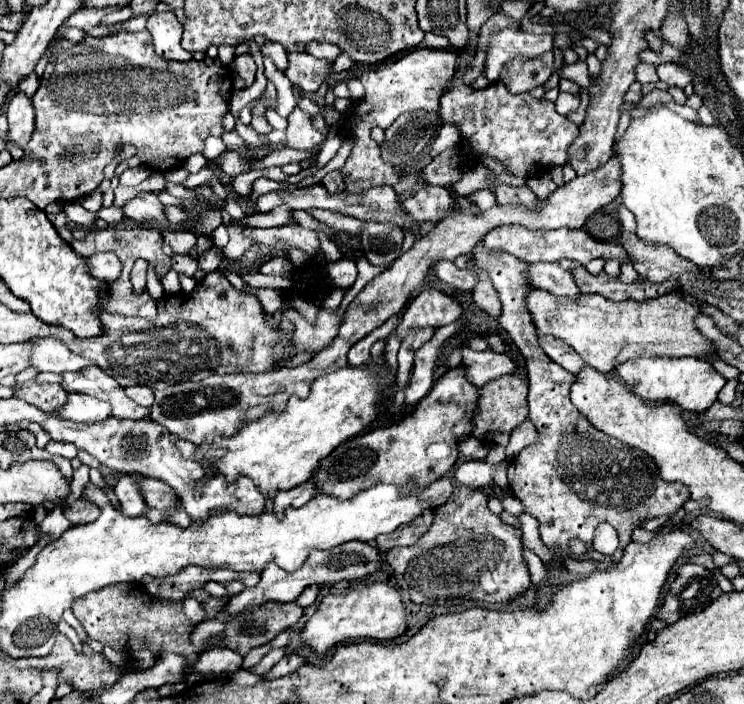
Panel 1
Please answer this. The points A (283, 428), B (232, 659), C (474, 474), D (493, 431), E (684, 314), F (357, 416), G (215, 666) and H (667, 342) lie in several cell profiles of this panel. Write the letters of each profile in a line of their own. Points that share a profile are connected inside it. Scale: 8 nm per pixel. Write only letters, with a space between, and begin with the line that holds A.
A F
B G
C
D
E H

